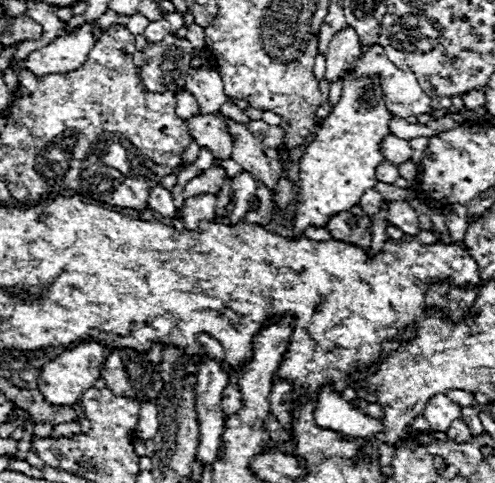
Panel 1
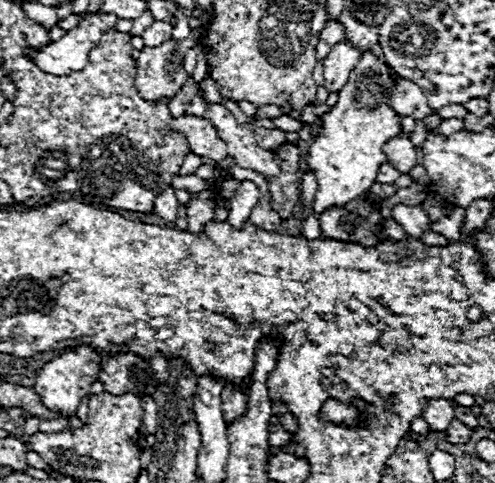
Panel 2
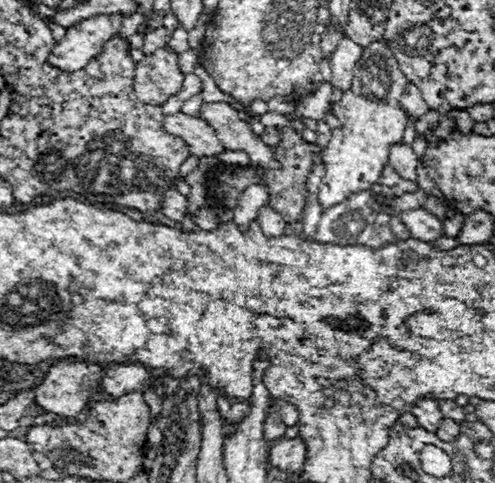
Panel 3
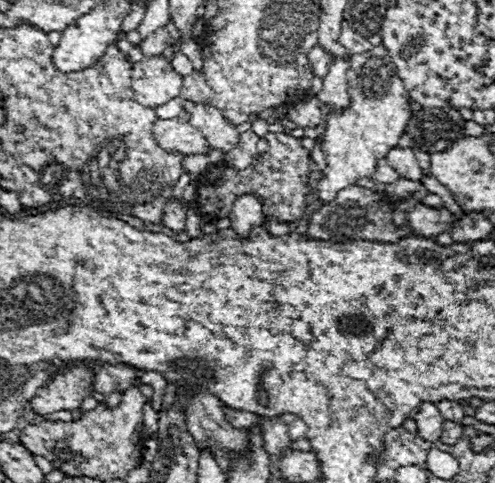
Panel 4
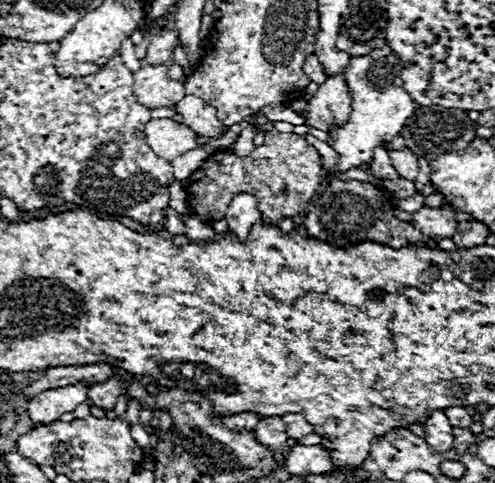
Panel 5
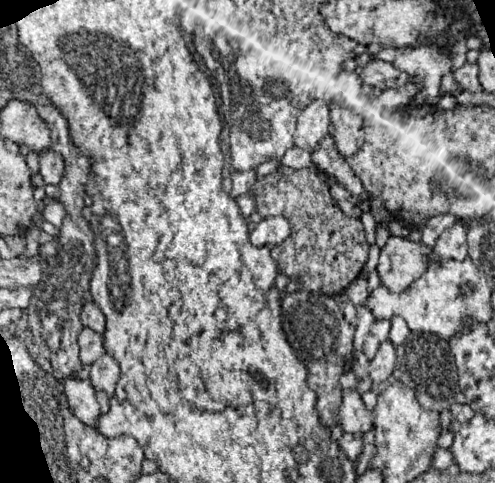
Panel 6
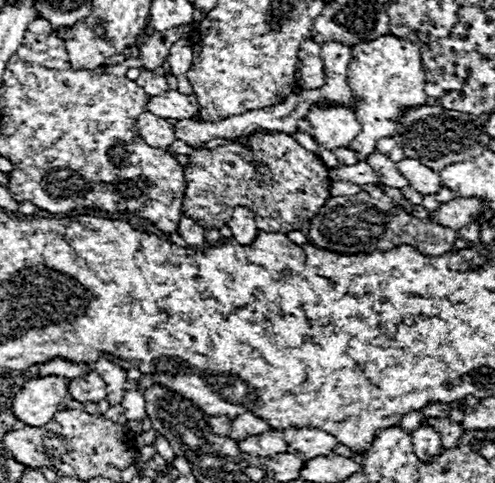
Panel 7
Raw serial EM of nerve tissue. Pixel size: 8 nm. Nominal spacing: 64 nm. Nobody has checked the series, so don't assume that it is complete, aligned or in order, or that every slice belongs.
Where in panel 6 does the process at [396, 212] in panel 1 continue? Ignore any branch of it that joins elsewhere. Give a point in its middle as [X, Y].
[354, 418]

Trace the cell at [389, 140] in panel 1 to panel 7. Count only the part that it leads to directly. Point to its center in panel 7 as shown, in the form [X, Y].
[429, 183]

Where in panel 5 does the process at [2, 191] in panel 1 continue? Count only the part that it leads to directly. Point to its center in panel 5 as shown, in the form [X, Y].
[9, 209]

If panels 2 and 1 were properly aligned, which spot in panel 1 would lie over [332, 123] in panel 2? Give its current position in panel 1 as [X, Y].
[332, 123]

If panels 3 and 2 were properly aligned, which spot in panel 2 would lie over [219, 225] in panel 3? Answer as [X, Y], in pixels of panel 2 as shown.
[215, 228]

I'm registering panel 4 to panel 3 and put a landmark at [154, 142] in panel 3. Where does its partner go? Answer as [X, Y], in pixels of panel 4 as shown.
[155, 148]

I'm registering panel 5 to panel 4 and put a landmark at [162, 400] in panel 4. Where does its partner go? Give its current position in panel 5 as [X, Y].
[161, 406]

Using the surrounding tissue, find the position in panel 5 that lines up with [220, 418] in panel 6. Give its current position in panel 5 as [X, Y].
[395, 345]

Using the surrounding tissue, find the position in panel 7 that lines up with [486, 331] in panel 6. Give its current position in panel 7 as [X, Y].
[429, 67]

